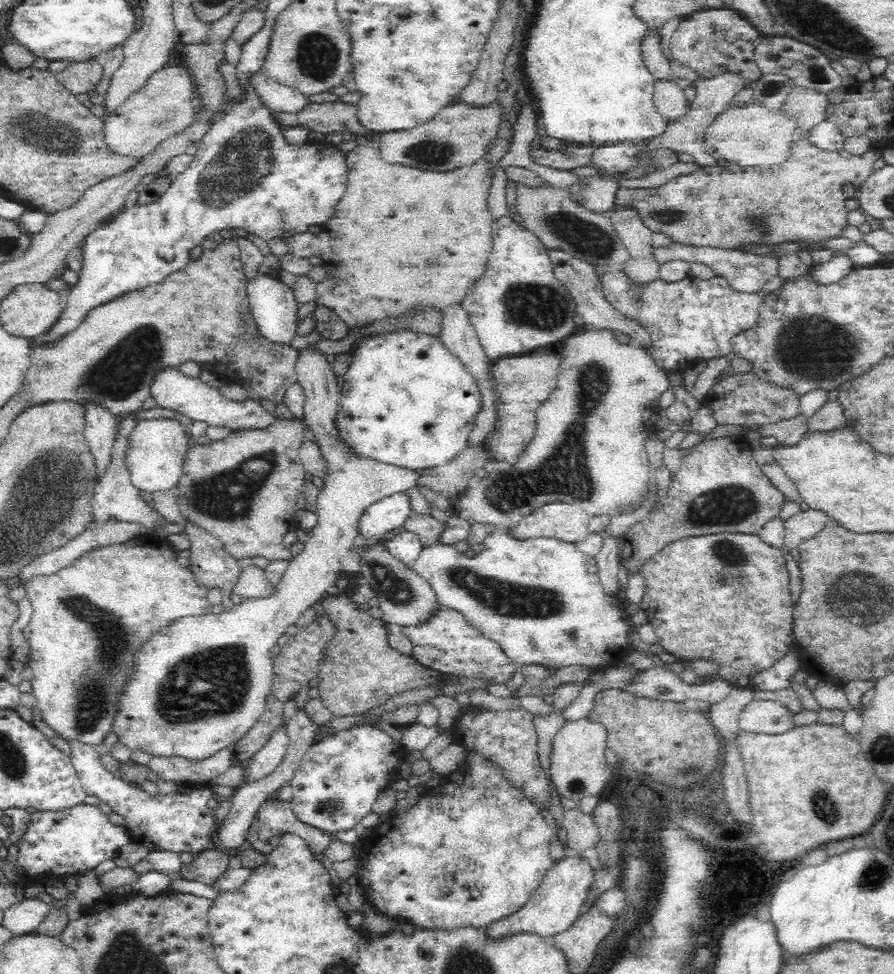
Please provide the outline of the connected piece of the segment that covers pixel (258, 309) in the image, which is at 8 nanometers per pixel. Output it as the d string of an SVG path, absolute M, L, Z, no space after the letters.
M259 273L258 276L252 277L247 284L247 297L249 300L249 309L252 313L255 323L260 329L260 333L266 339L274 343L290 345L292 338L296 336L298 330L298 302L292 288L282 284L278 276L270 276Z

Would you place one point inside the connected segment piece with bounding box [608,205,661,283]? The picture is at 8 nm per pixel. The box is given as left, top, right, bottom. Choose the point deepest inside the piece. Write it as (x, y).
(641, 266)

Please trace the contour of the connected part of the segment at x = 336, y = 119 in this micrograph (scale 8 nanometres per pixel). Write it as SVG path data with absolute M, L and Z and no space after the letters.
M340 102L310 103L298 113L278 113L282 128L290 125L306 125L308 129L337 138L344 130L353 134L366 135L366 129L357 118L357 105Z

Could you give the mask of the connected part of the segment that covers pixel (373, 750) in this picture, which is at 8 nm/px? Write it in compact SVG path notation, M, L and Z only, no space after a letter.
M374 725L350 727L326 737L320 743L313 744L302 757L299 767L291 778L289 785L293 791L290 801L291 809L298 819L319 828L332 836L341 830L359 827L359 822L369 814L381 790L394 783L398 774L405 771L400 766L400 748L394 739L384 730Z

